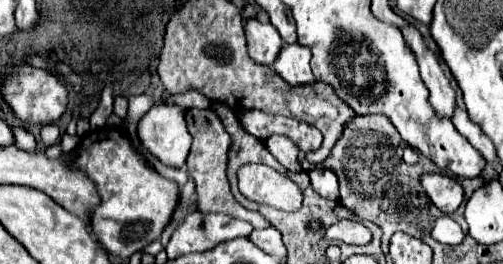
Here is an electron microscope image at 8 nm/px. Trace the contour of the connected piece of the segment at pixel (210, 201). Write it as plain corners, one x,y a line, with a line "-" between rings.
187,109
185,121
189,127
189,133
193,135
190,152
186,165
189,175
195,179
197,195
199,195
199,211
203,213
227,213
231,217
249,221
255,229
265,229
271,223
257,215
257,211
245,211
231,195
229,179
227,179
227,161
229,161
229,149
231,149
231,135
225,131
225,125
217,117
217,113
209,109

